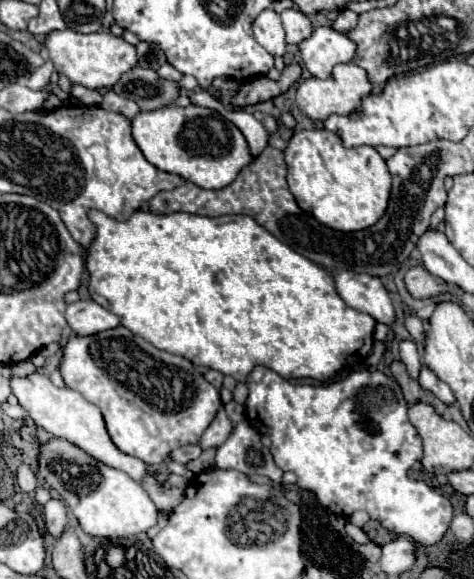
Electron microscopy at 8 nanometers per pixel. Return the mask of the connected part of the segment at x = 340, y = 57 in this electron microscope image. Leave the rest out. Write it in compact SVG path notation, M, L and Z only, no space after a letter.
M314 28L312 36L298 44L304 68L314 78L328 78L330 70L340 62L350 62L356 54L354 42L332 28Z

